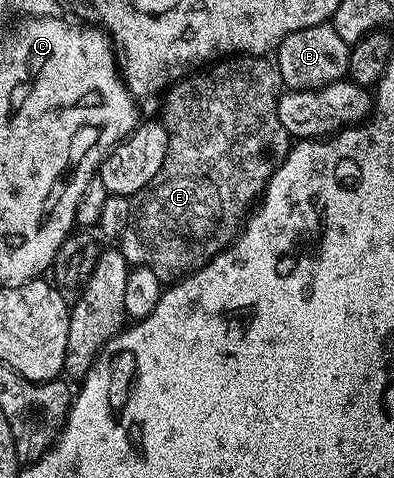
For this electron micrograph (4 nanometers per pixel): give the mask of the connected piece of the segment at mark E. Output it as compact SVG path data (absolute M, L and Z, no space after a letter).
M242 58L239 62L225 63L223 66L215 65L202 79L188 81L188 84L179 83L179 87L170 90L170 94L163 97L164 124L162 124L162 128L163 131L168 133L168 153L158 170L158 174L139 197L139 200L141 199L140 204L138 200L138 207L135 209L130 227L125 230L118 241L120 252L127 258L129 265L149 268L154 270L154 274L160 276L161 281L175 282L187 276L190 272L197 272L203 264L210 263L214 257L225 251L235 241L242 231L242 225L245 223L250 209L257 203L258 197L266 187L268 177L274 171L274 165L268 158L265 145L263 143L260 145L260 128L256 124L264 124L268 119L270 121L273 119L276 101L281 91L280 72L271 59L257 58L248 61L248 59Z

